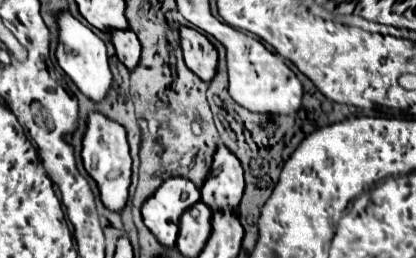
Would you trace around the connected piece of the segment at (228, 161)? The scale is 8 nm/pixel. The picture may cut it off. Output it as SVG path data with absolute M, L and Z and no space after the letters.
M224 145L214 153L210 177L200 193L202 201L212 211L238 211L238 203L244 193L244 171L240 161Z

